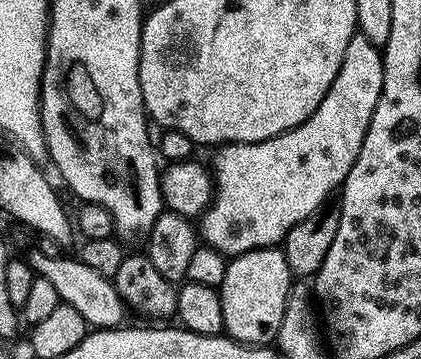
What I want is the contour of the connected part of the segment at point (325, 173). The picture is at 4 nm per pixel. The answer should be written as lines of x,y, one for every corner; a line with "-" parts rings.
354,34
343,53
343,66
331,82
331,90
319,102
319,106
299,126
287,130
270,140
250,144
223,144
216,149
211,163
213,178
213,203
199,217
199,236
208,247
222,252
226,258
242,256
256,248
272,248
280,245
285,235
303,218
317,211
344,184
359,150
363,150
363,138
367,138
367,126
371,126
371,114
379,102
383,90
382,49
376,48
367,38

